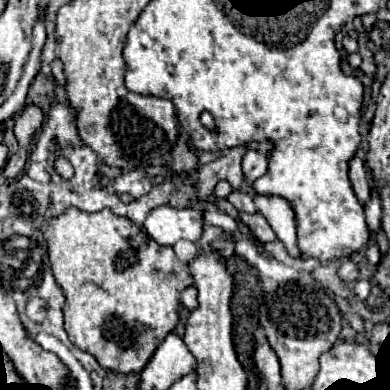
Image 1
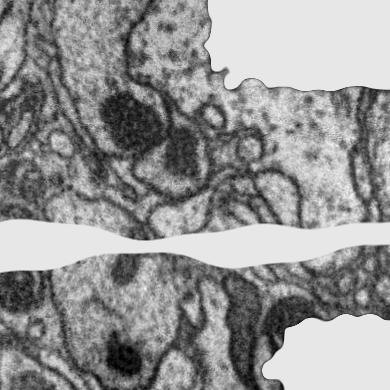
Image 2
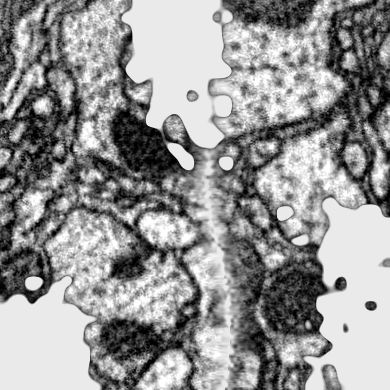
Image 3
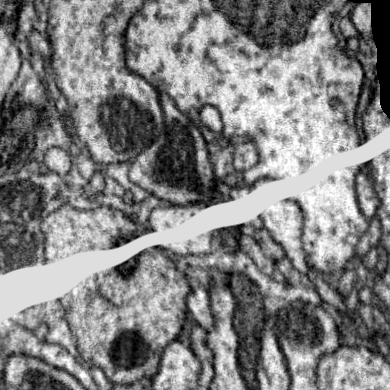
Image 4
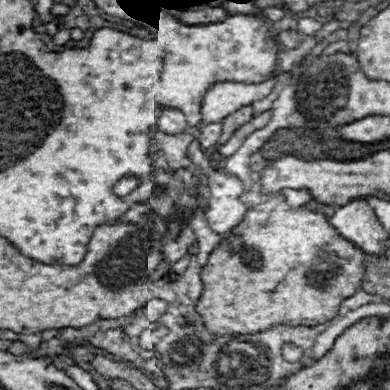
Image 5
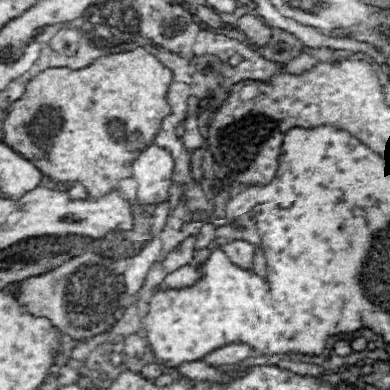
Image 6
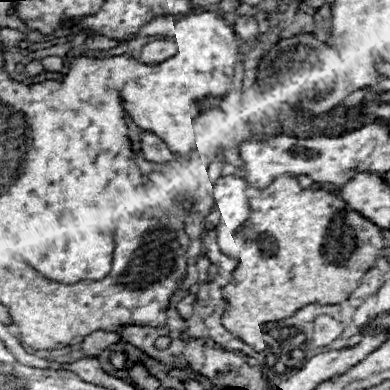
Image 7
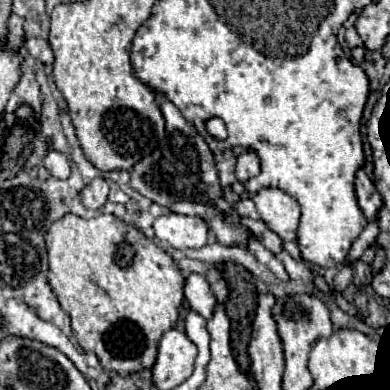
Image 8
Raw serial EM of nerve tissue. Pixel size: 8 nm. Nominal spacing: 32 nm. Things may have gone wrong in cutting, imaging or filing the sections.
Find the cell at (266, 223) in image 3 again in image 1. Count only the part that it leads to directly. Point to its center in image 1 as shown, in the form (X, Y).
(263, 231)

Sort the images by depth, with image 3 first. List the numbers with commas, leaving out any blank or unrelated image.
3, 7, 6, 1, 5, 2, 4, 8

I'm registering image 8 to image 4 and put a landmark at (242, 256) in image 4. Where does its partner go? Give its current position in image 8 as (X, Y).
(237, 244)

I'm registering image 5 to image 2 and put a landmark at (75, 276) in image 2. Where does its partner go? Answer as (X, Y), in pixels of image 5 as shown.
(245, 307)

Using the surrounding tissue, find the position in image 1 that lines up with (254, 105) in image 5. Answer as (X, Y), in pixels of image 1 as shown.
(277, 244)

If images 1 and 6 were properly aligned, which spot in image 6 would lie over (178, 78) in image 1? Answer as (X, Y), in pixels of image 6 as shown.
(298, 181)

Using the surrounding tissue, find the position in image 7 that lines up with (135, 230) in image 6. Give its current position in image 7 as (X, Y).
(244, 145)

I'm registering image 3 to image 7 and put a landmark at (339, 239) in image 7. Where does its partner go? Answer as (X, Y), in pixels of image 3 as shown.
(127, 340)

